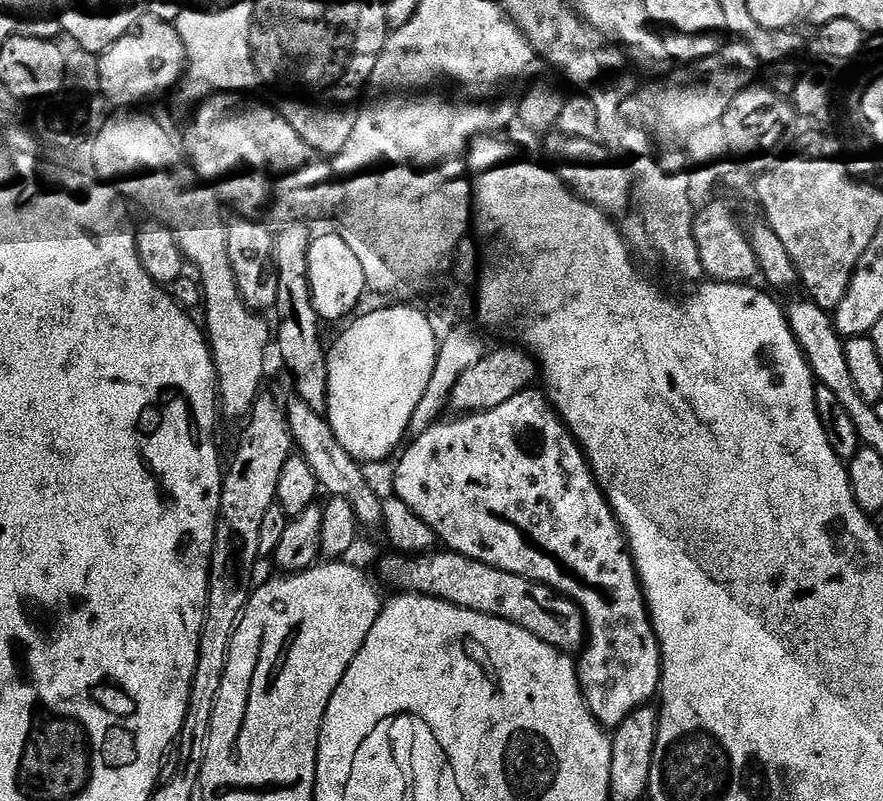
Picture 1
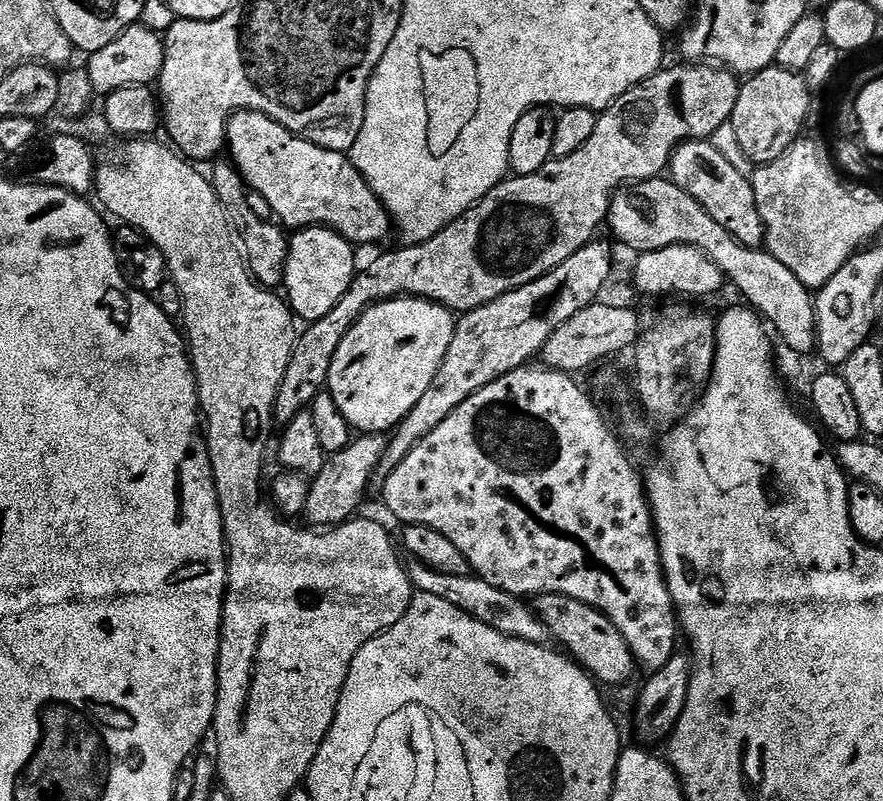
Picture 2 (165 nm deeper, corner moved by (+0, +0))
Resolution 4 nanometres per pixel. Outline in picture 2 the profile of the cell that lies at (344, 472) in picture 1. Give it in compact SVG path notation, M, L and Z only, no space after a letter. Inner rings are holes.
M415 558L409 559L406 567L410 582L416 592L425 592L434 594L434 598L443 598L445 602L450 602L450 606L458 606L458 610L470 614L470 618L474 618L510 638L518 638L535 644L544 644L549 639L546 626L529 605L528 608L524 605L527 603L521 597L498 590L498 586L490 586L490 582L486 582L482 577L475 574L467 576L442 574Z

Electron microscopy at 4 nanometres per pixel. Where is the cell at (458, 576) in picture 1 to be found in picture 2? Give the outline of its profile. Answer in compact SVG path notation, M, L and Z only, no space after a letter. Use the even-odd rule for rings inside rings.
M546 594L535 597L534 611L546 626L549 637L553 641L556 639L561 644L559 647L593 677L597 685L624 684L631 678L638 664L637 657L632 655L618 626L597 608L562 594Z

